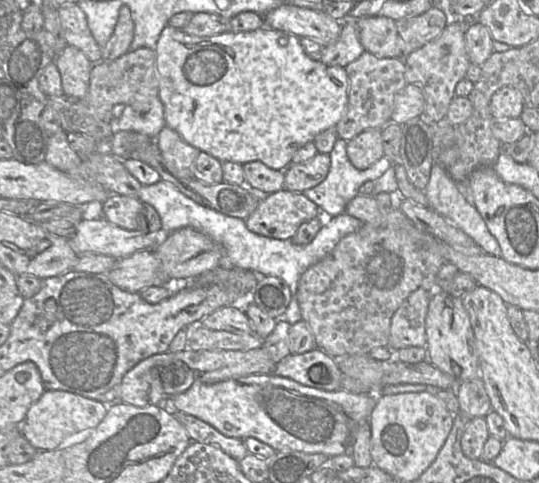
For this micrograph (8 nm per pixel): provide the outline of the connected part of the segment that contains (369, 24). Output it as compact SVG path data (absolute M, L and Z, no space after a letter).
M362 17L356 21L359 40L365 51L378 58L402 58L402 41L394 20Z

